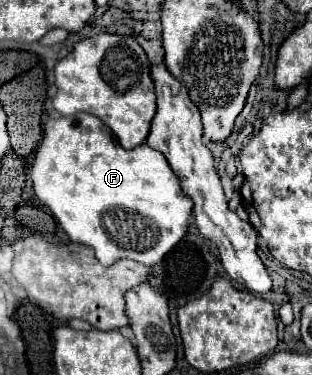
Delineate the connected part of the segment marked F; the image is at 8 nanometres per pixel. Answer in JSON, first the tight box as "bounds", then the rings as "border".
{"bounds":[30,112,192,266],"border":[[[80,112],[74,116],[48,118],[44,122],[42,140],[34,152],[30,178],[38,200],[50,208],[70,240],[92,246],[102,264],[128,258],[154,266],[162,262],[166,252],[186,236],[192,200],[182,192],[178,176],[172,172],[162,152],[150,148],[148,144],[124,150],[110,128],[94,114]]]}

